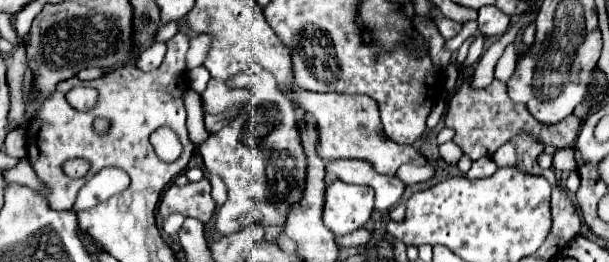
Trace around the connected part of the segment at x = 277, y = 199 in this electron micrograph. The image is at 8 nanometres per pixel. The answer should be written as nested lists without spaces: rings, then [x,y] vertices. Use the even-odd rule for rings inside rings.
[[[258,65],[238,73],[236,87],[250,87],[254,91],[252,103],[244,107],[242,115],[200,145],[206,169],[220,175],[228,189],[228,201],[216,213],[212,229],[228,235],[260,221],[266,227],[266,239],[276,241],[286,223],[286,209],[298,201],[306,181],[306,155],[300,145],[296,113],[274,77]]]

